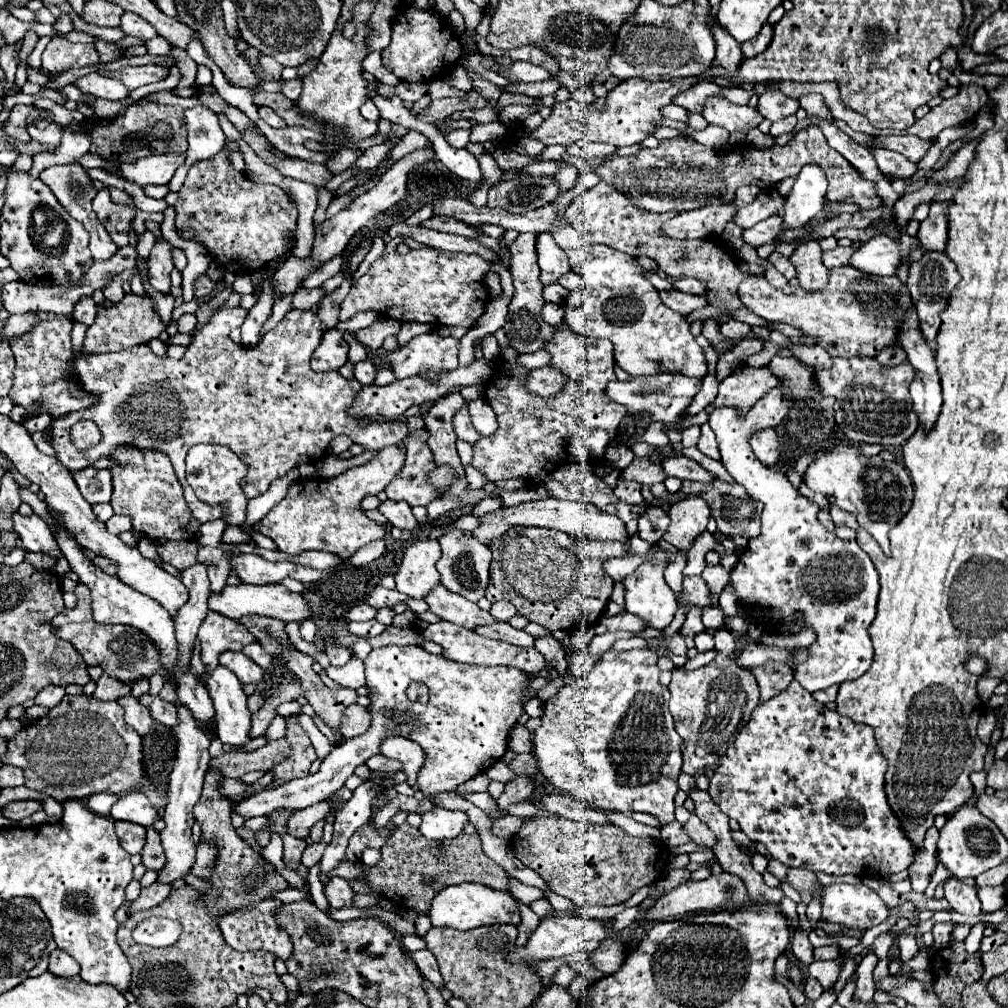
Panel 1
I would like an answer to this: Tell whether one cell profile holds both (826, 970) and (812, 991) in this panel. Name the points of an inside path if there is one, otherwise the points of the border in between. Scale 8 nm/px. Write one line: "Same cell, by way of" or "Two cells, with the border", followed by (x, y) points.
Two cells, with the border (805, 974), (809, 974), (815, 977), (815, 979), (819, 981), (821, 987), (824, 990)

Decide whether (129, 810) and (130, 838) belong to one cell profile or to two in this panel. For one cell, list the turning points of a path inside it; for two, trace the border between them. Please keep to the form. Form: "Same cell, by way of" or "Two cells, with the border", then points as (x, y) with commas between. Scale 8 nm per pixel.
Two cells, with the border (115, 820), (125, 820), (126, 822), (138, 823), (139, 825), (142, 825), (146, 828)

